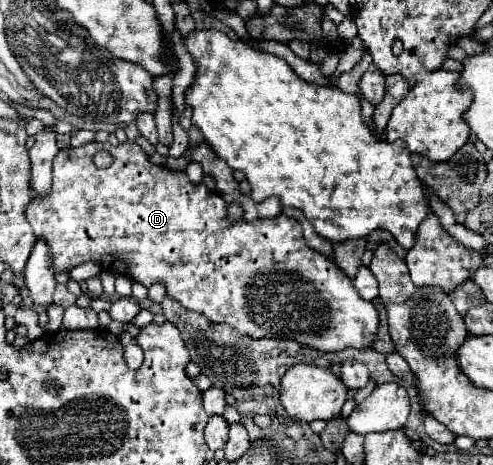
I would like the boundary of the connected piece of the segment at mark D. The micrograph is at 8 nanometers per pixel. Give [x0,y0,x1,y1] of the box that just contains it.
[27,142,379,352]

